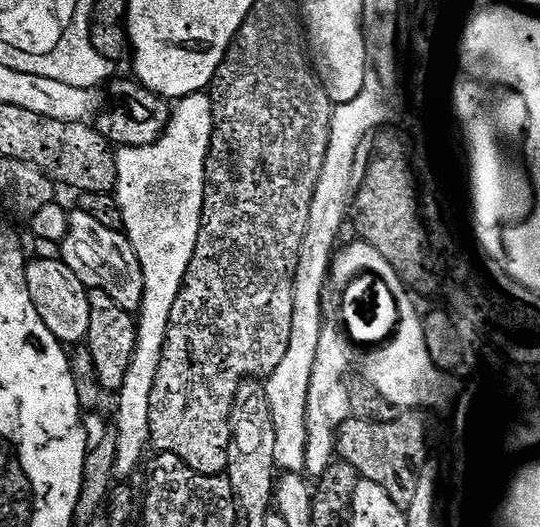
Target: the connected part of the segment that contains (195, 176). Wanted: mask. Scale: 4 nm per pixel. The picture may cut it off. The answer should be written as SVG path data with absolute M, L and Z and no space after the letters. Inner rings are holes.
M202 91L193 93L190 97L180 98L172 106L169 125L157 141L141 147L121 147L115 153L115 196L121 212L121 229L135 251L143 279L143 299L135 317L135 344L129 365L125 368L125 378L122 379L120 390L116 394L118 397L115 426L118 433L118 447L115 451L113 475L117 479L129 479L127 477L136 471L137 464L139 469L146 456L145 449L147 450L149 445L151 391L155 383L155 375L159 371L165 336L169 330L171 307L175 307L175 299L185 282L197 246L197 236L201 226L201 207L205 198L205 156L209 153L209 140L212 134L213 102L210 101L208 92Z

